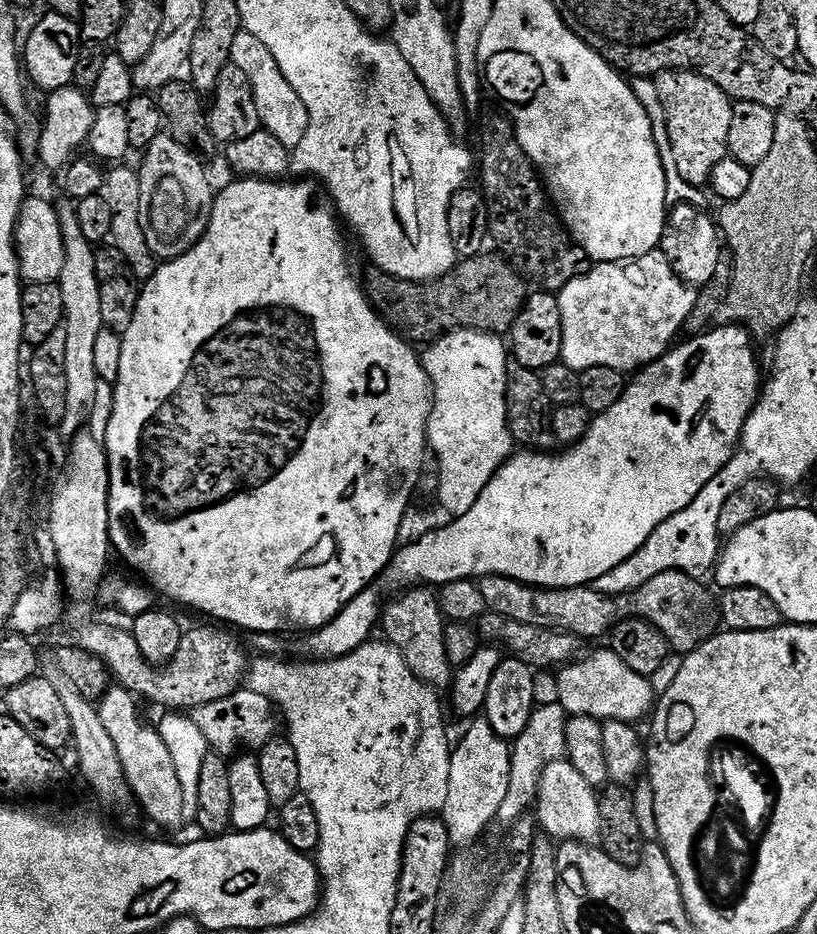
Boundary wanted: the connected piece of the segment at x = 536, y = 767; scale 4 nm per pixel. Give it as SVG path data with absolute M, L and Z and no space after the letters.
M560 704L554 706L538 706L532 711L530 722L526 722L526 730L522 730L522 734L511 745L512 761L510 762L510 786L506 789L506 798L502 801L502 806L498 810L495 823L501 824L504 830L511 828L514 822L518 822L518 818L522 818L535 805L536 795L540 788L540 779L546 770L546 766L550 766L554 762L565 759L566 756L566 726L569 722L569 715L564 711Z

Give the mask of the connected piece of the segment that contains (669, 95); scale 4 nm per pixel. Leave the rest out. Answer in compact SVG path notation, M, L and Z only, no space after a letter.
M691 70L661 72L655 77L654 84L656 84L656 92L660 95L661 102L664 103L664 124L668 127L668 148L672 151L671 167L676 168L686 182L698 189L703 189L712 179L714 166L728 156L730 114L734 101L717 84Z

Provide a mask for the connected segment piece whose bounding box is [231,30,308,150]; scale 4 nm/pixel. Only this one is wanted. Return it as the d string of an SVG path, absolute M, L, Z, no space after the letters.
M241 31L234 38L234 50L232 51L232 63L246 73L246 78L250 78L250 86L254 90L254 102L258 106L260 115L260 127L263 131L274 134L282 146L290 150L306 138L306 126L308 125L308 111L294 86L286 82L286 74L278 70L278 62L274 62L274 54L266 50L264 43L259 38L254 38L254 34Z

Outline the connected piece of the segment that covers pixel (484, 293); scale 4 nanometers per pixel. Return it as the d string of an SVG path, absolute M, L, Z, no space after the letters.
M481 254L469 260L460 260L456 267L436 280L399 280L396 276L381 272L379 268L372 266L369 267L369 272L362 276L364 293L368 295L369 302L381 320L393 328L399 336L403 336L416 346L427 346L448 335L449 332L457 330L508 334L511 333L518 314L529 298L530 284L503 256L488 255Z

